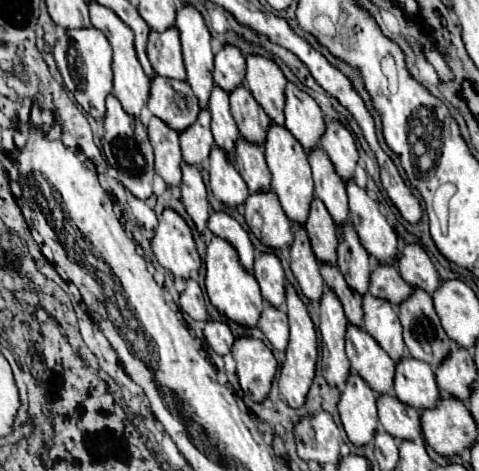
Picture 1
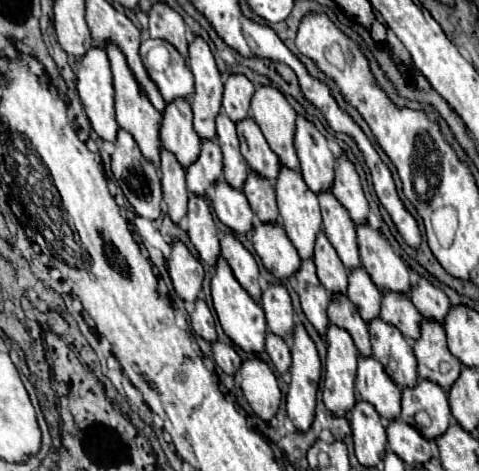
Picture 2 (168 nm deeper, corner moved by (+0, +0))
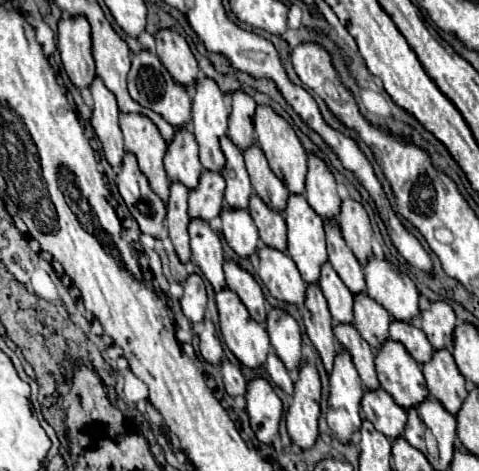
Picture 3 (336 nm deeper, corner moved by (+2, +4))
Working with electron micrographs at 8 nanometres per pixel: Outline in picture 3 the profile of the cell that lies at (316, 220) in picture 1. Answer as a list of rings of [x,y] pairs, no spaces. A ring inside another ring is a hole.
[[[329,263],[323,265],[321,269],[321,291],[329,303],[329,311],[333,315],[335,323],[353,323],[353,295],[351,291],[345,287],[345,283],[341,283],[339,275],[333,271],[333,267]]]

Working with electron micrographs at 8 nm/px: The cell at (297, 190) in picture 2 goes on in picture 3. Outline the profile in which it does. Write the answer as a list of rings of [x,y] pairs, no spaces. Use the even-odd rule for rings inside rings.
[[[291,195],[285,209],[289,257],[295,261],[305,283],[319,283],[319,273],[327,261],[325,229],[321,217],[309,207],[303,195]]]

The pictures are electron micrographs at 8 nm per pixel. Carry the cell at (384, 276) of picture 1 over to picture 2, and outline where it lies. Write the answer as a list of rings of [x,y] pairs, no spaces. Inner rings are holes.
[[[381,291],[383,303],[379,317],[391,325],[395,325],[405,337],[419,337],[419,321],[421,315],[411,303],[409,295],[391,295],[391,291]]]

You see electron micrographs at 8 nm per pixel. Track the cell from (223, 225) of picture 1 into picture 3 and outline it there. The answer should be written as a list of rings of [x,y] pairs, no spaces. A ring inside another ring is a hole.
[[[225,261],[225,277],[227,277],[227,287],[233,293],[237,293],[241,303],[247,307],[249,315],[257,323],[265,323],[267,305],[265,305],[265,297],[259,283],[247,271],[243,271],[239,265],[231,261]]]

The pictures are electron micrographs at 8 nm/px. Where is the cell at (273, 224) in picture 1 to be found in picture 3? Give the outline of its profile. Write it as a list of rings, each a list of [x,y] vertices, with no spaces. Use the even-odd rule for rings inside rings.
[[[261,247],[259,255],[259,277],[267,291],[281,303],[301,307],[305,301],[307,285],[301,279],[297,265],[287,253],[271,247]]]

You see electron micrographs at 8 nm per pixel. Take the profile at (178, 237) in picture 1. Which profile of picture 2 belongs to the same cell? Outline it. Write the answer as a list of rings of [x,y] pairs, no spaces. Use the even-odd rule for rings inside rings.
[[[175,239],[171,243],[171,253],[165,267],[177,295],[185,301],[195,301],[203,283],[203,265],[191,255],[183,241]]]

